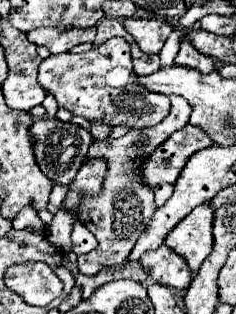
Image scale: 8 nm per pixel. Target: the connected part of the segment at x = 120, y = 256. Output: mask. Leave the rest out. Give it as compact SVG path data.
M171 95L171 99L173 99L173 107L171 107L171 113L167 115L167 119L163 119L163 123L159 123L155 127L145 127L145 129L131 129L119 139L105 139L105 141L91 143L87 157L105 159L107 173L103 179L101 193L97 197L85 195L81 199L79 211L77 211L79 221L99 241L97 249L93 249L87 255L77 257L77 269L83 275L95 275L103 267L121 265L129 257L137 237L143 233L151 215L155 213L157 207L153 203L153 189L149 185L145 185L141 181L141 175L139 175L143 159L151 157L151 153L163 143L163 139L167 139L171 133L183 129L189 123L189 115L191 115L191 105L185 99L179 99L177 95Z

